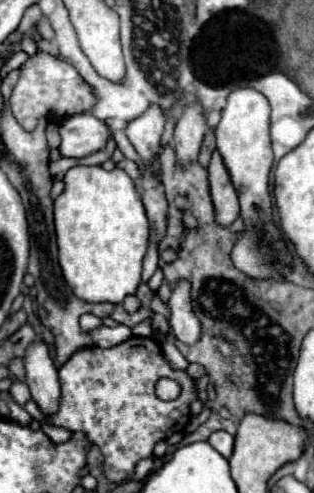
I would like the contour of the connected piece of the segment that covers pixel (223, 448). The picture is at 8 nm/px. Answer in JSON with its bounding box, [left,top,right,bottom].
[208,430,234,458]

